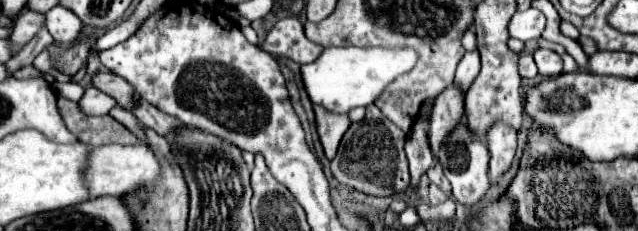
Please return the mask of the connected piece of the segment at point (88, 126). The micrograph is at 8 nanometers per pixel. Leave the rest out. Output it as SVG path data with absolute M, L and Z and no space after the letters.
M58 97L58 111L66 123L66 127L84 143L92 147L108 145L108 143L120 143L120 145L134 145L138 139L132 131L128 131L124 125L114 121L108 115L102 117L88 117L80 109L78 103Z

